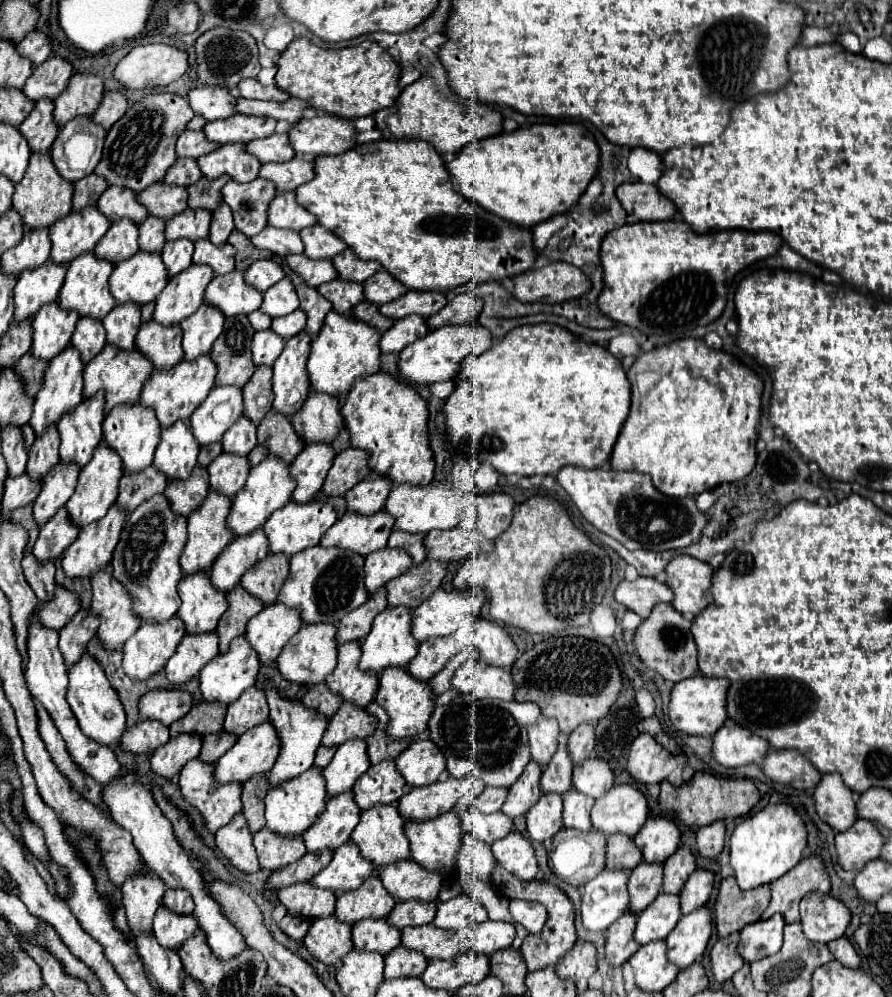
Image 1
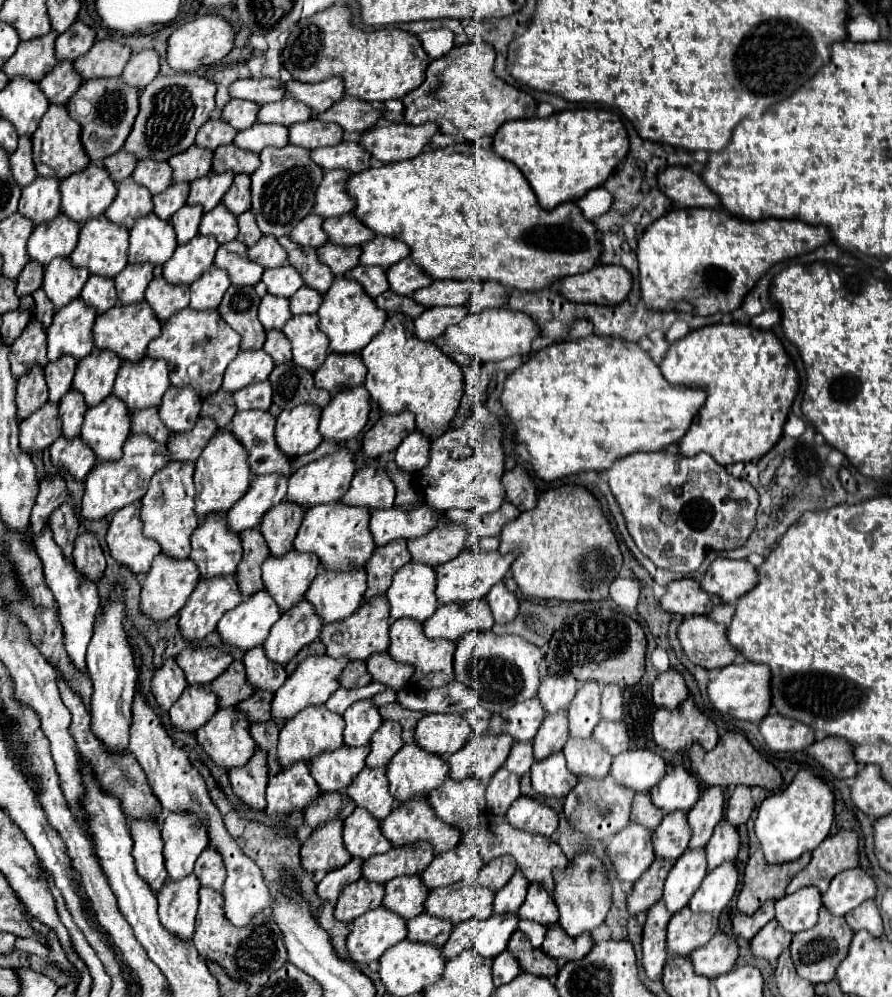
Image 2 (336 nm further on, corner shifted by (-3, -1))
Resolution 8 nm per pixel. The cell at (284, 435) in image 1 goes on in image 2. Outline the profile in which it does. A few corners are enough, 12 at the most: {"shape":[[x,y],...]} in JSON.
{"shape":[[292,361],[276,365],[268,379],[282,409],[300,403],[324,407],[330,391]]}

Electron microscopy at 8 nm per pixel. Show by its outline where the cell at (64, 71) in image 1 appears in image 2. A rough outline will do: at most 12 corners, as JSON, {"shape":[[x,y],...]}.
{"shape":[[74,21],[56,39],[56,57],[74,61],[94,45],[96,31]]}

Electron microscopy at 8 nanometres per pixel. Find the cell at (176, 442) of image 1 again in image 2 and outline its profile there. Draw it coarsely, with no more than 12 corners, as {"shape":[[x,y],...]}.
{"shape":[[168,387],[160,417],[170,431],[190,431],[200,415],[192,387]]}

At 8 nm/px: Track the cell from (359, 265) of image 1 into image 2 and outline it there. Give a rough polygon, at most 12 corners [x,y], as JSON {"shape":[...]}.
{"shape":[[376,235],[362,245],[360,263],[392,267],[410,255],[398,239]]}

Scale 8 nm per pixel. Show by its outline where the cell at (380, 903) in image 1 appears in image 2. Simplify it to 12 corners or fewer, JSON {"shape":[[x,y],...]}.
{"shape":[[430,843],[392,847],[364,863],[362,877],[388,883],[422,873],[434,859]]}

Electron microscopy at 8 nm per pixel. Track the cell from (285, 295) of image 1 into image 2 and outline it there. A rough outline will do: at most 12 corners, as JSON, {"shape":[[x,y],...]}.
{"shape":[[290,263],[266,269],[268,293],[292,297],[304,285]]}

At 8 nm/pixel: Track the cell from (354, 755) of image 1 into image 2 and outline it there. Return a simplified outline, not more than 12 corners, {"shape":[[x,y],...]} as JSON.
{"shape":[[370,699],[344,711],[344,743],[370,743],[382,717]]}

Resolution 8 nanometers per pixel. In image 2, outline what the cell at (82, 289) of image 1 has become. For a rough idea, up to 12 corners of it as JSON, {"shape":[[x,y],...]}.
{"shape":[[90,217],[74,267],[114,277],[128,265],[128,229]]}

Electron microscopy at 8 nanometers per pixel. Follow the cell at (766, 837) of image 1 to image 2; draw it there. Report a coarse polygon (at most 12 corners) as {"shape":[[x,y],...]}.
{"shape":[[810,769],[768,795],[756,835],[768,863],[814,851],[834,793]]}

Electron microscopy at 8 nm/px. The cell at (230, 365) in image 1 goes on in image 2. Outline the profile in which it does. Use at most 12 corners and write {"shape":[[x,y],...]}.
{"shape":[[254,287],[226,291],[218,311],[242,337],[240,349],[262,349]]}

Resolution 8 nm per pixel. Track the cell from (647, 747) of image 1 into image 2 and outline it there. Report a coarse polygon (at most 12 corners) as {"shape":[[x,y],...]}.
{"shape":[[684,699],[660,707],[652,723],[654,741],[680,751],[700,741],[710,751],[718,727]]}

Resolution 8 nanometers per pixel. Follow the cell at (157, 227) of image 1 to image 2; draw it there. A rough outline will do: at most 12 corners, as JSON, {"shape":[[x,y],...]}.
{"shape":[[190,183],[154,195],[154,213],[170,219],[186,203]]}

